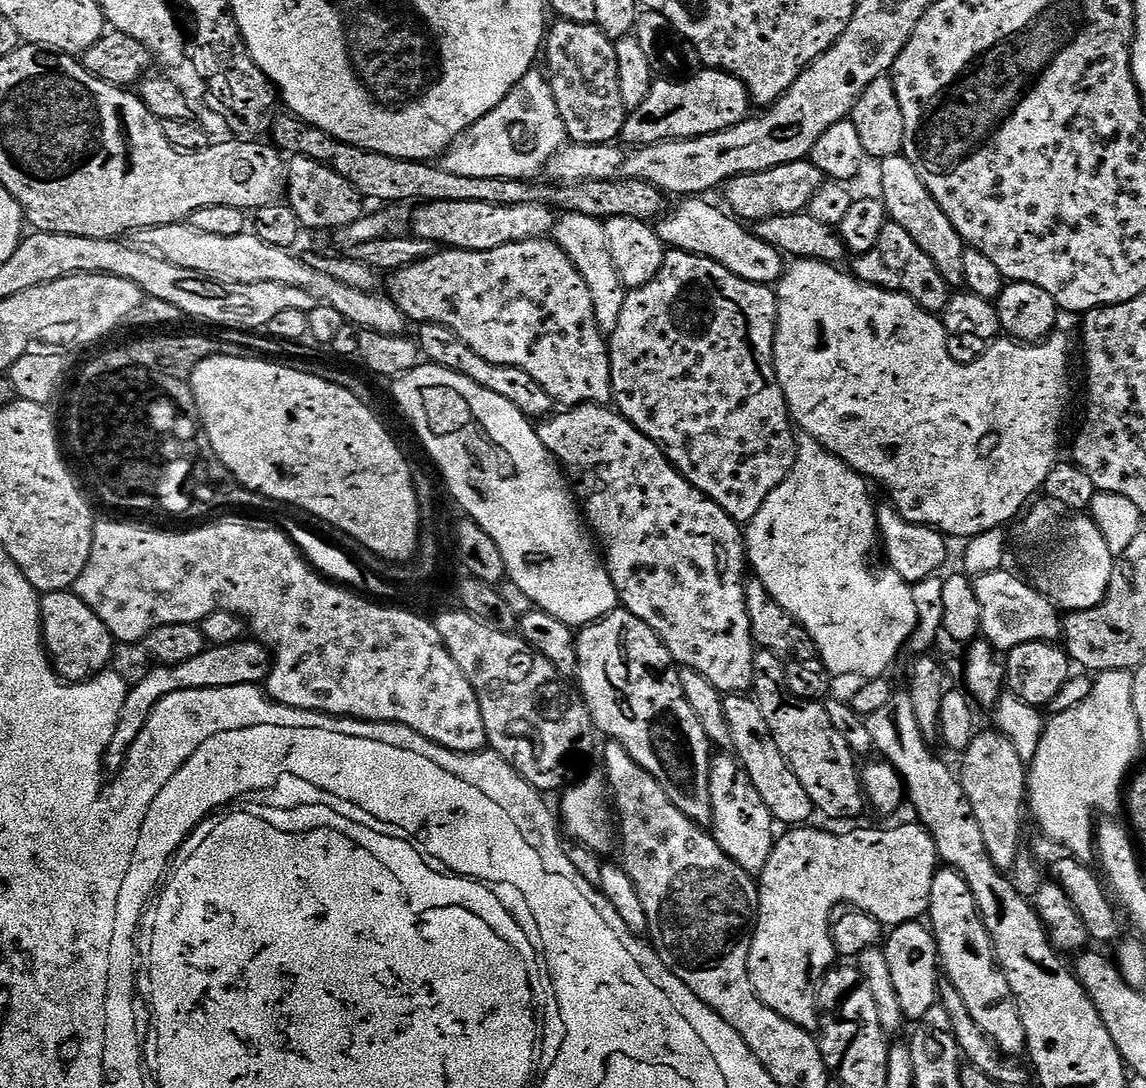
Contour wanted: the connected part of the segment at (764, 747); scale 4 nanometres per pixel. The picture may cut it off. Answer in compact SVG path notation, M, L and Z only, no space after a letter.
M728 694L723 697L724 724L728 727L728 742L744 773L750 778L754 790L758 790L758 798L766 802L773 821L777 825L804 826L814 813L814 805L810 797L798 782L798 778L791 772L790 766L783 760L783 756L774 744L766 721L759 713L759 708L753 697L748 694Z

